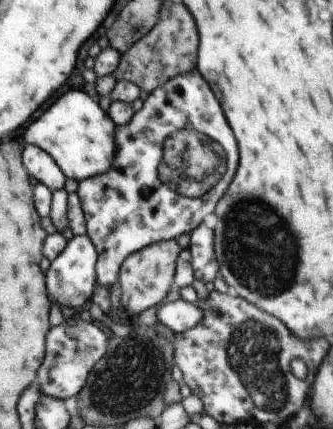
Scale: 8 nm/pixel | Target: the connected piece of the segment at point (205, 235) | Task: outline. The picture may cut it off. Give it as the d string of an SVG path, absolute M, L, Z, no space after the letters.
M201 223L190 232L189 250L192 254L194 275L204 283L215 280L217 272L220 272L214 238L214 230L207 227L205 223Z

